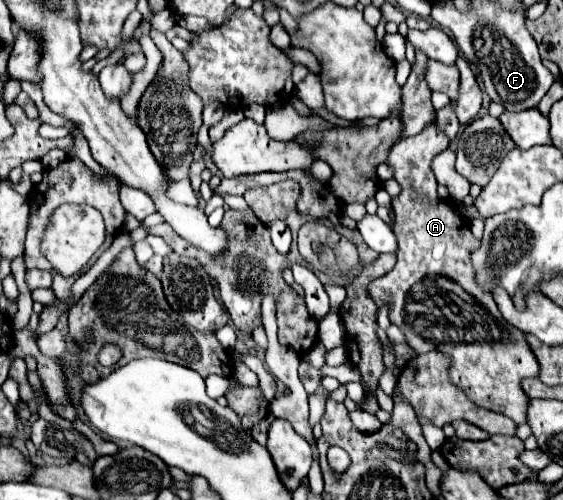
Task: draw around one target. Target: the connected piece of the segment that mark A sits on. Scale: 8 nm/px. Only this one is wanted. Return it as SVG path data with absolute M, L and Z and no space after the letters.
M431 124L427 132L411 136L407 140L399 140L391 148L385 164L393 168L393 178L401 186L401 194L391 200L391 206L395 210L393 232L399 244L397 264L387 276L377 278L369 284L369 294L377 306L383 304L389 306L391 324L395 324L405 334L407 344L417 354L437 350L451 360L449 362L451 384L455 384L461 392L465 392L477 406L505 414L515 424L521 424L525 422L525 408L529 398L523 396L523 390L519 390L519 380L535 378L539 372L539 364L531 348L527 348L525 334L503 320L501 312L497 310L497 304L493 302L491 292L481 288L481 284L477 282L471 254L479 248L481 240L477 240L471 234L469 222L457 210L453 210L451 202L437 194L437 180L433 176L431 162L447 146L449 146L447 136L439 132L435 124Z

